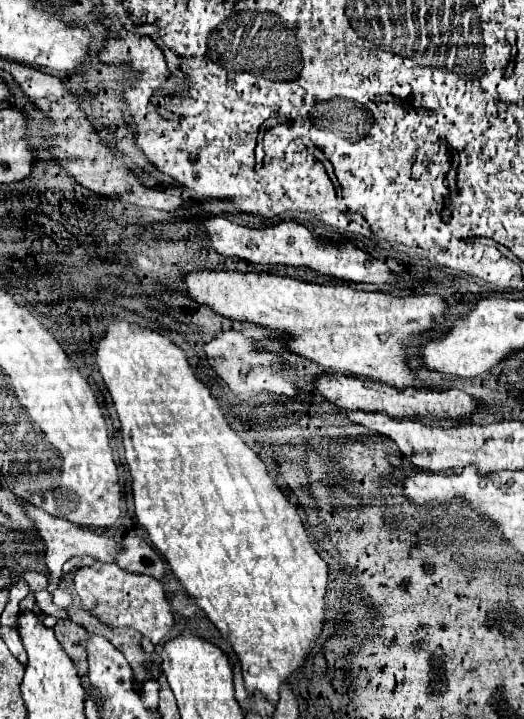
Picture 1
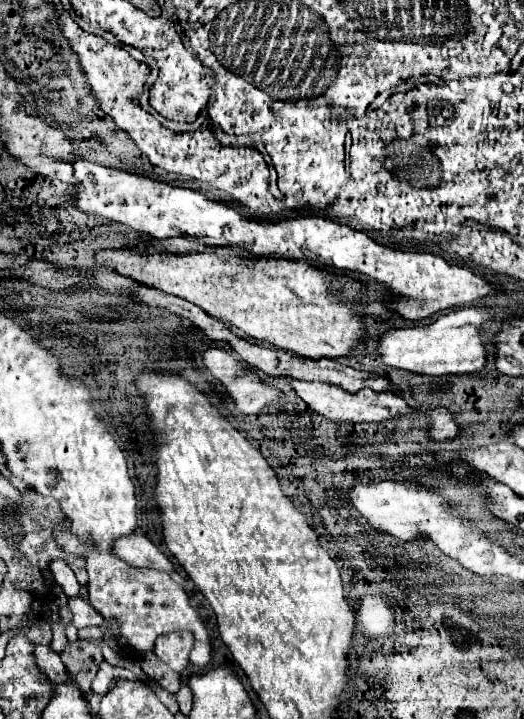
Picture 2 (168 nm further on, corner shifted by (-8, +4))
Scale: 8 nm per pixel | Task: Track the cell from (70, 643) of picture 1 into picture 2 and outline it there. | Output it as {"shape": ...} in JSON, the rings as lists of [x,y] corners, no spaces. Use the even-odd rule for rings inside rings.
{"shape":[[[79,640],[77,644],[67,644],[61,660],[65,660],[67,672],[77,682],[81,694],[87,698],[91,694],[91,680],[95,678],[97,668],[103,662],[99,646],[85,640]]]}

